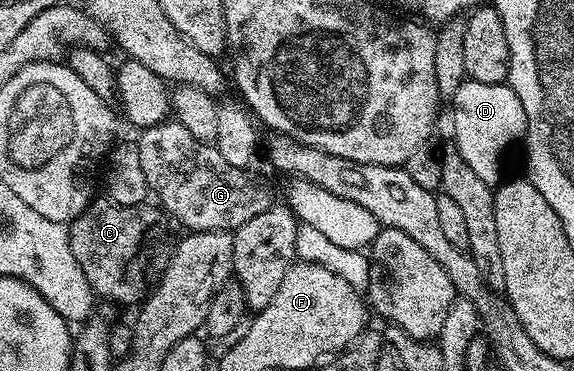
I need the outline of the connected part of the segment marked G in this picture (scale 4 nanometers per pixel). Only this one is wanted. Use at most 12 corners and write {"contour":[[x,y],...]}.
{"contour":[[179,122],[136,144],[151,195],[188,232],[233,233],[274,203]]}

